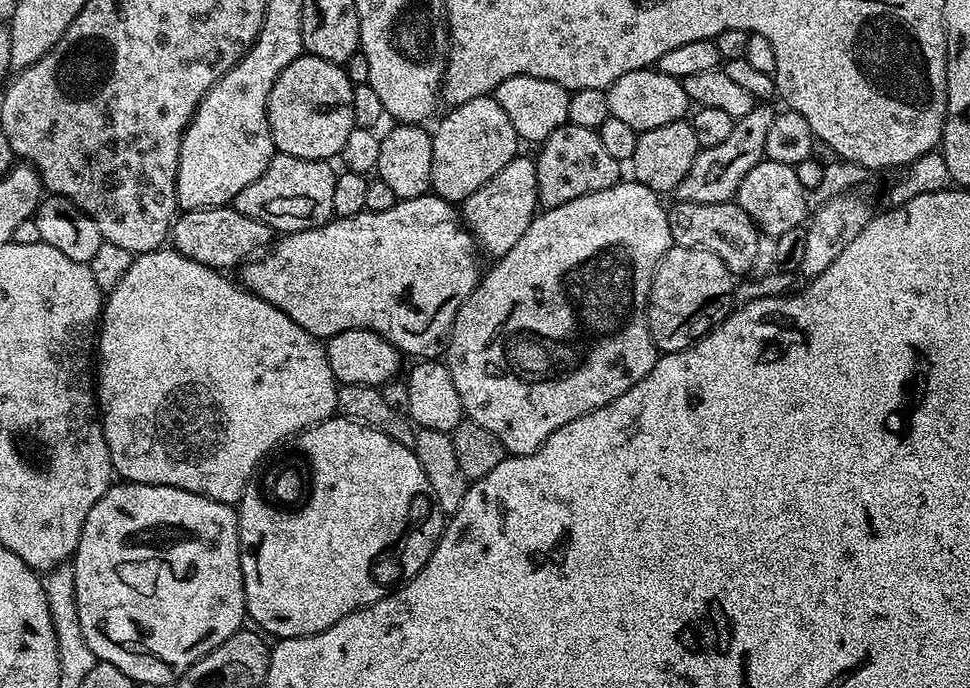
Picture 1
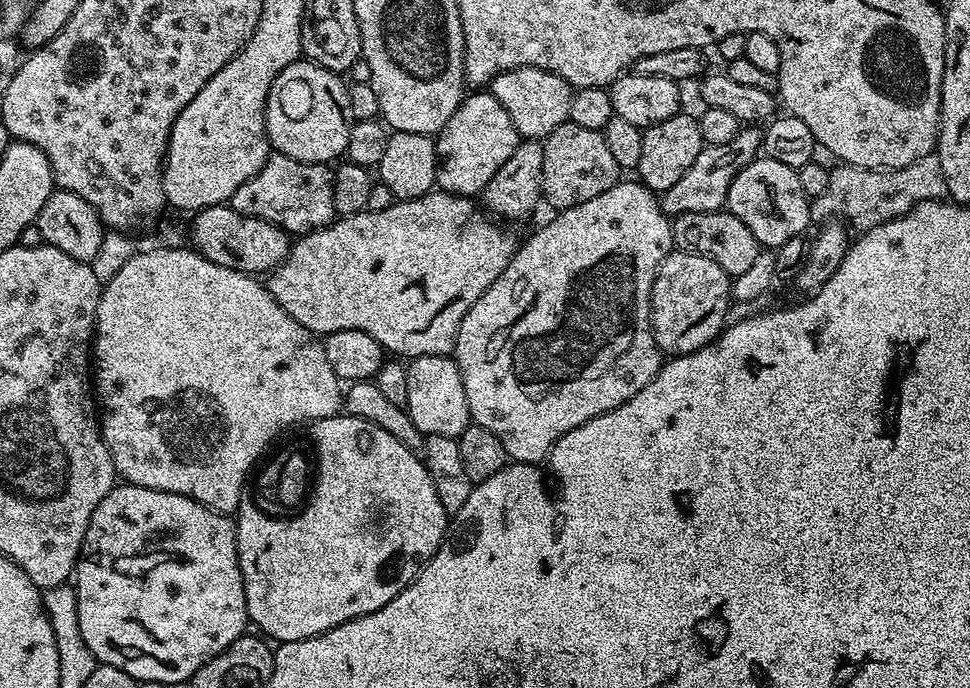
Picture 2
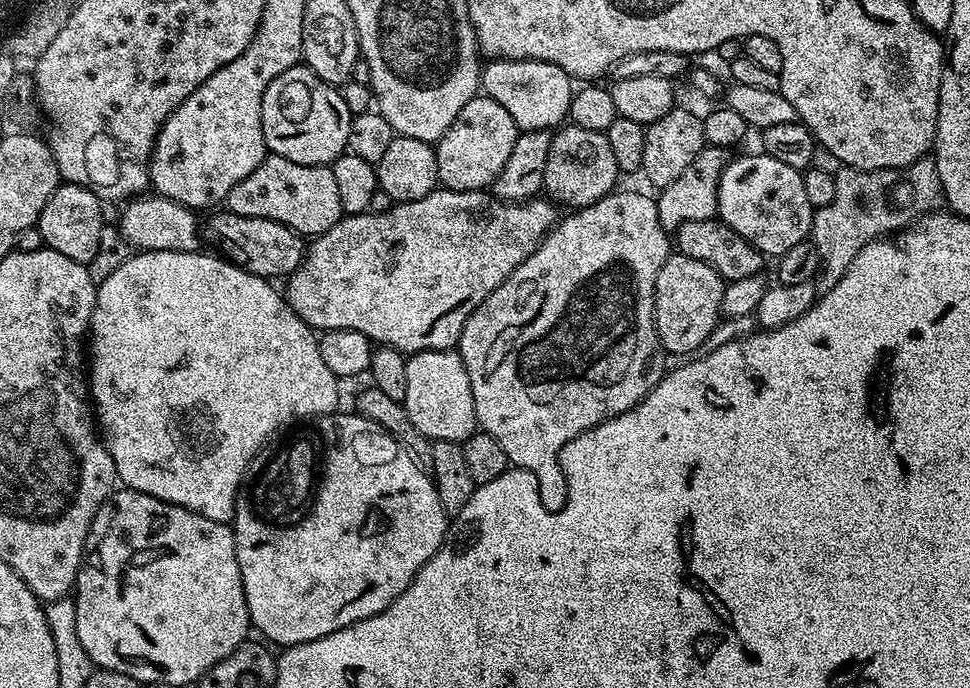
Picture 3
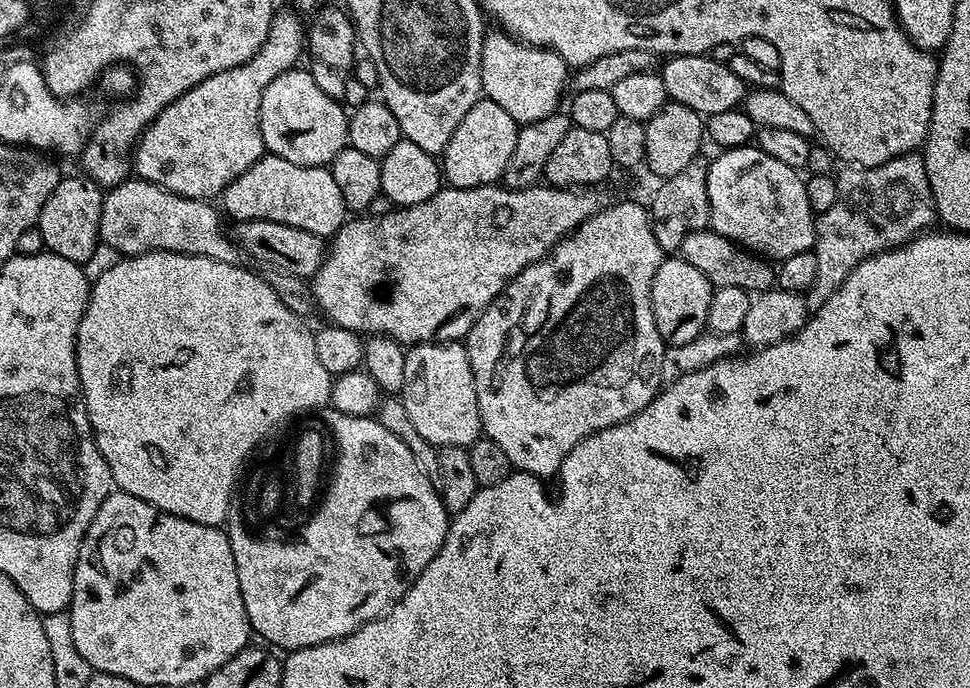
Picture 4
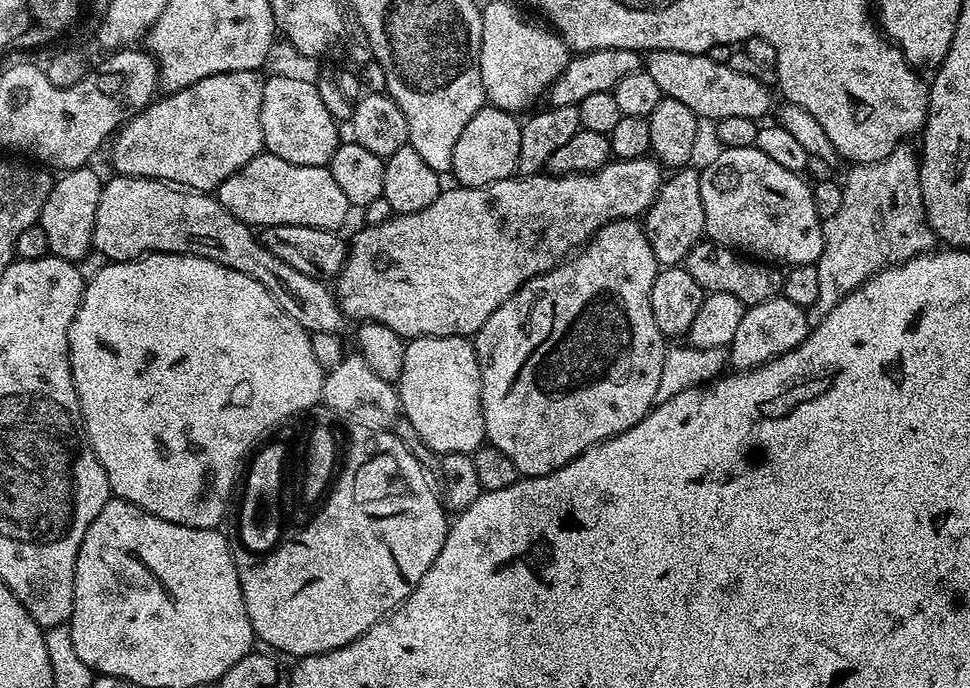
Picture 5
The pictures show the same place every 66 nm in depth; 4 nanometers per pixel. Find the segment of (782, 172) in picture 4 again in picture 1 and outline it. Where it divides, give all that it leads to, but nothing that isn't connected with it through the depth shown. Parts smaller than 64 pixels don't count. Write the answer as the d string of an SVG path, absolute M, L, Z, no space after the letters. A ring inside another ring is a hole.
M767 158L754 166L754 170L746 174L746 178L742 178L734 200L742 210L746 210L746 214L750 214L757 229L765 236L777 237L786 234L786 230L801 227L810 212L808 197L802 182L798 182L795 167Z

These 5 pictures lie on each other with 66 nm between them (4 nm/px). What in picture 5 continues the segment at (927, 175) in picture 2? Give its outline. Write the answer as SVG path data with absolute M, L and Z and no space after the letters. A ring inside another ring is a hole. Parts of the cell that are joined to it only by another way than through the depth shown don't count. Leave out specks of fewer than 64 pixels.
M911 143L899 144L886 158L869 164L858 164L849 167L848 177L843 177L844 193L842 207L834 218L823 221L824 245L820 259L815 266L818 270L818 299L812 308L807 309L809 329L818 327L838 306L843 296L849 296L855 288L861 288L871 276L883 268L893 264L905 264L910 258L920 256L923 252L935 249L938 241L936 233L928 224L922 202L922 186L920 185L920 157L917 149L911 148Z

